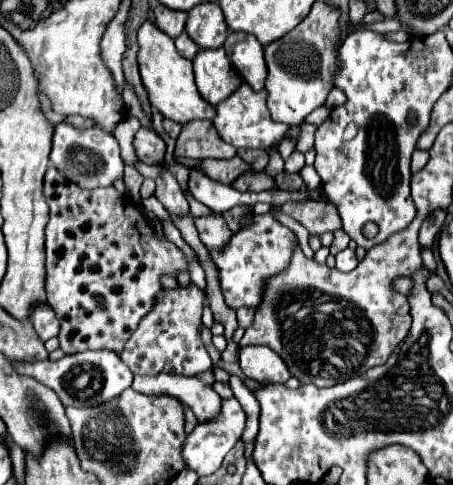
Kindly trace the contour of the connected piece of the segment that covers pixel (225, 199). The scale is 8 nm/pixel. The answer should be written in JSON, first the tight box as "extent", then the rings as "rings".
{"extent":[189,166,307,212],"rings":[[[193,166],[189,170],[189,190],[191,194],[209,206],[213,212],[227,212],[237,204],[243,206],[253,206],[257,202],[267,202],[267,204],[283,204],[287,200],[307,200],[307,192],[285,192],[285,190],[275,190],[275,192],[239,192],[233,186],[225,186],[221,182],[213,182],[207,174],[201,174],[199,166]]]}

